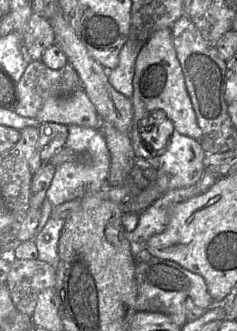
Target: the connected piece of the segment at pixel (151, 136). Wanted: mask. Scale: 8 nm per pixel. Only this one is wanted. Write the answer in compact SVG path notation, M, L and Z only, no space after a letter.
M171 28L155 32L142 46L135 60L132 84L133 123L130 137L134 155L141 166L151 165L158 169L158 156L166 149L174 132L198 141L203 135L177 58Z

